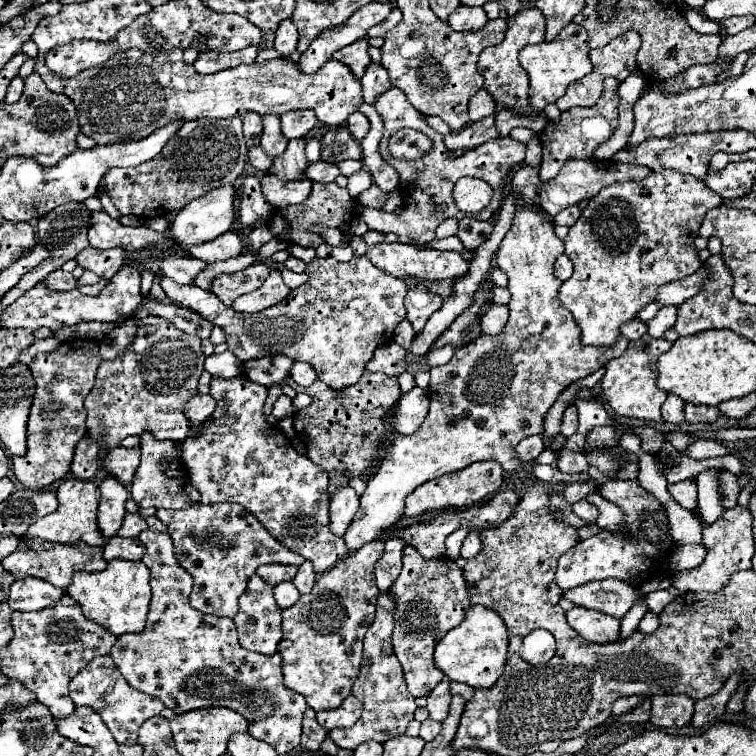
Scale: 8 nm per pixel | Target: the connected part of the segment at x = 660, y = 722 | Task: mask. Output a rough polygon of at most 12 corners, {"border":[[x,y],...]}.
{"border":[[655,695],[651,723],[683,727],[695,701],[685,695]]}

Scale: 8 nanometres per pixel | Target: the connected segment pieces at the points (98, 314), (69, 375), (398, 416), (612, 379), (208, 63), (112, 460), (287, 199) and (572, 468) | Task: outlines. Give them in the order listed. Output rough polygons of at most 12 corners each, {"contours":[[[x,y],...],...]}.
{"contours":[[[123,267],[97,297],[39,281],[1,315],[7,329],[115,323],[141,303],[141,273]],[[69,339],[29,365],[27,489],[67,477],[85,437],[99,347]],[[415,386],[399,399],[391,425],[417,433],[429,410],[428,393]],[[643,335],[605,365],[603,395],[621,417],[661,421],[657,359]],[[257,47],[233,53],[199,53],[193,67],[209,75],[253,63]],[[117,447],[105,457],[105,469],[131,485],[141,451]],[[261,177],[265,199],[273,207],[297,205],[309,197],[311,181]],[[563,451],[559,471],[575,475],[587,473],[583,453]]]}

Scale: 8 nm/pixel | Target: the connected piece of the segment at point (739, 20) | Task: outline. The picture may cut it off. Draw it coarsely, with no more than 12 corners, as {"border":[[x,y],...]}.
{"border":[[751,15],[729,17],[721,23],[727,35],[739,31],[755,23]]}

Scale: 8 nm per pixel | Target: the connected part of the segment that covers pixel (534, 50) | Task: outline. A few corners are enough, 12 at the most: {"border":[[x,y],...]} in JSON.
{"border":[[569,23],[521,49],[537,111],[593,69],[587,33]]}

